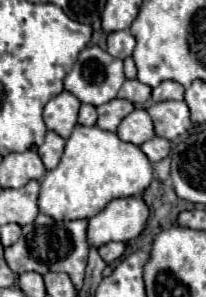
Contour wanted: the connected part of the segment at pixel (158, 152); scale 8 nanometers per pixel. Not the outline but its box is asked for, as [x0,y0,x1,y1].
[140,137,170,163]

